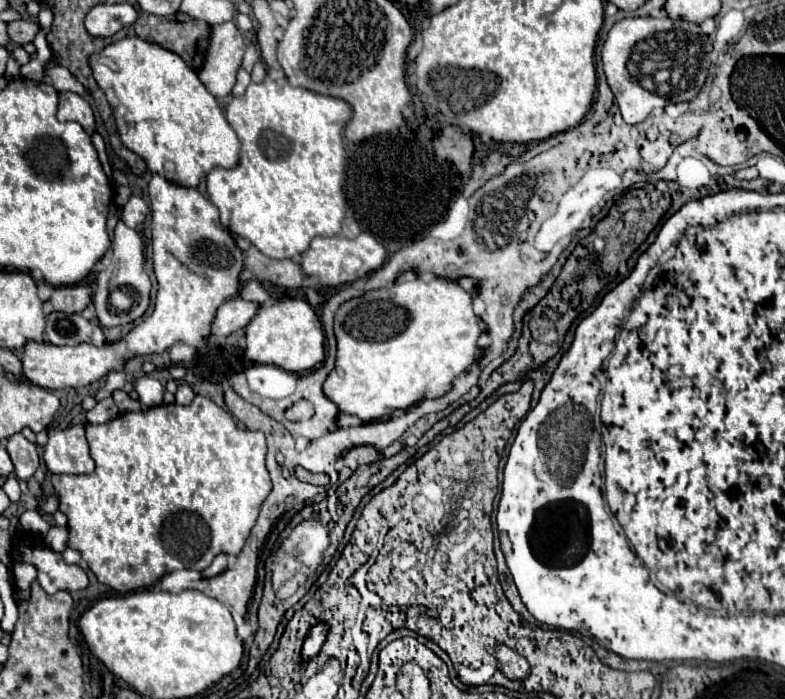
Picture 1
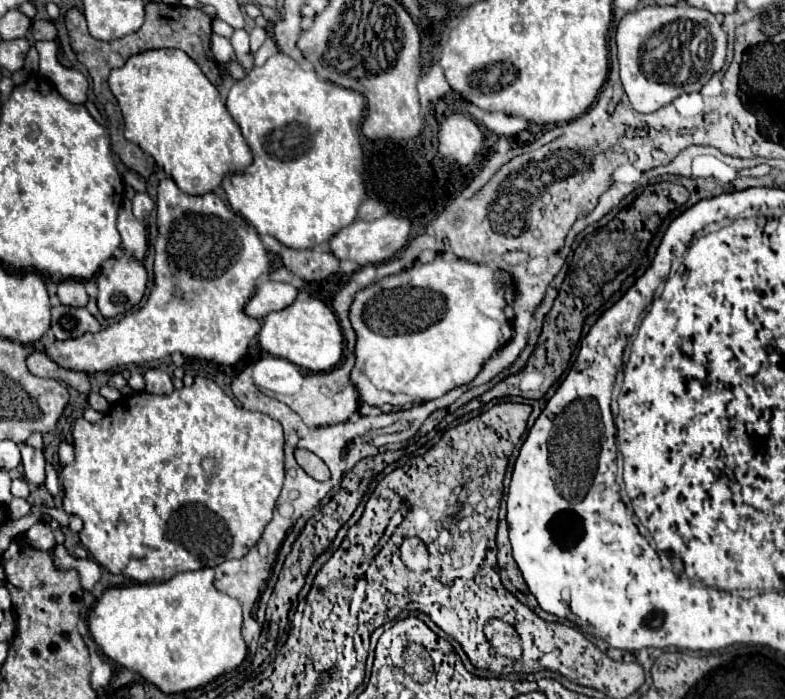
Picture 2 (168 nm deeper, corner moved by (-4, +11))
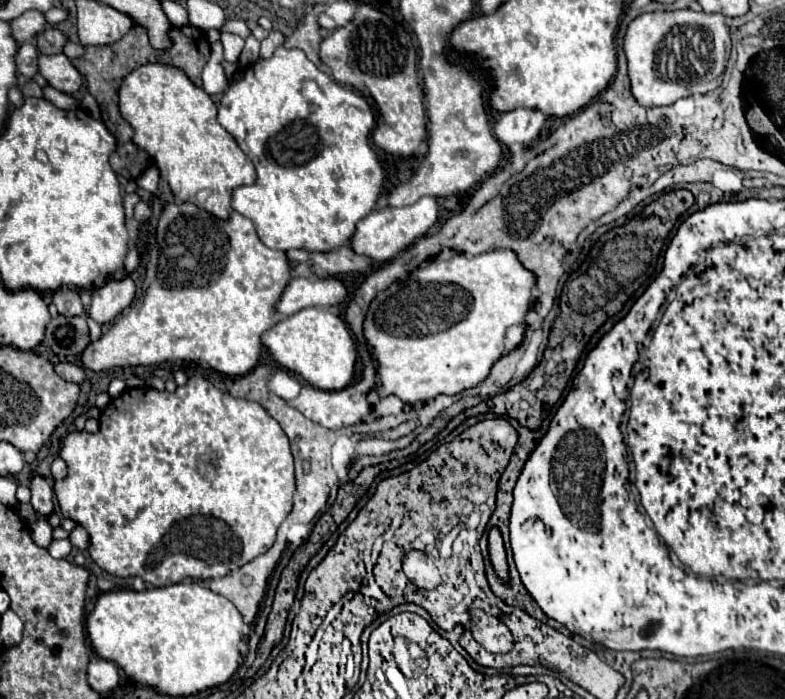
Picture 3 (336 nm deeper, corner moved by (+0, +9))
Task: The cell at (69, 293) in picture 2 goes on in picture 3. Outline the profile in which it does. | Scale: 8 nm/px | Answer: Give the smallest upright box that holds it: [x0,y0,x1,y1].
[53,288,85,316]

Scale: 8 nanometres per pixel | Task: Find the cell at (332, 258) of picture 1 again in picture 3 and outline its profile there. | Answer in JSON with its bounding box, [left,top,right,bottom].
[353,196,439,262]

